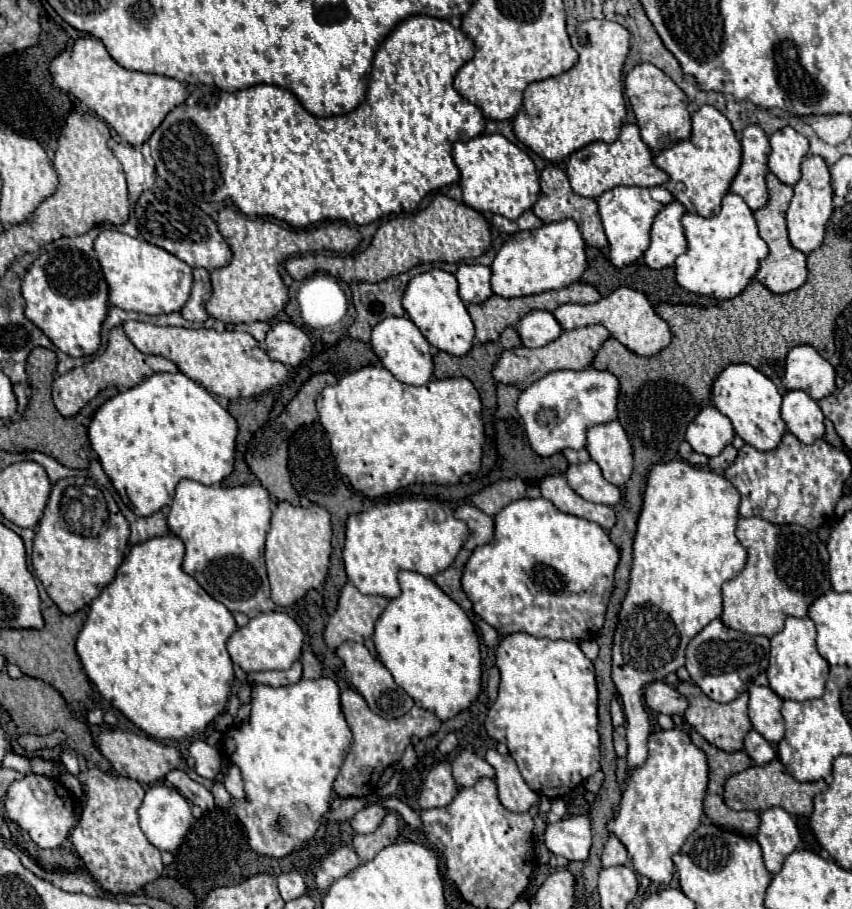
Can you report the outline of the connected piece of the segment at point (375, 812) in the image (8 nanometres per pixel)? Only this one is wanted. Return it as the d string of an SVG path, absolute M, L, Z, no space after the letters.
M366 805L350 819L350 825L356 833L372 833L380 825L384 815L386 815L386 809L382 809L380 805Z

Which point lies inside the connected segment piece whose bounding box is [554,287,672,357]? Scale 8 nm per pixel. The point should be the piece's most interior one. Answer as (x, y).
(627, 314)

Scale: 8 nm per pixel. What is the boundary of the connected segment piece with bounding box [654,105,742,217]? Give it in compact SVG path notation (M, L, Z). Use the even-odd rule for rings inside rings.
M702 105L692 115L692 135L684 141L678 141L674 147L664 149L654 157L656 167L668 173L670 181L666 189L672 193L676 201L686 207L686 213L694 213L700 217L714 217L720 213L720 201L726 195L734 175L740 167L740 141L730 125L730 121L712 105ZM682 181L686 185L684 193L676 193L674 185Z

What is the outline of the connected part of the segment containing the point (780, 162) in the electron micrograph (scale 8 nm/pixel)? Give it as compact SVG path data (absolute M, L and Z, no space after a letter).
M782 127L770 135L768 169L786 185L800 179L800 161L808 153L808 139L792 127Z

